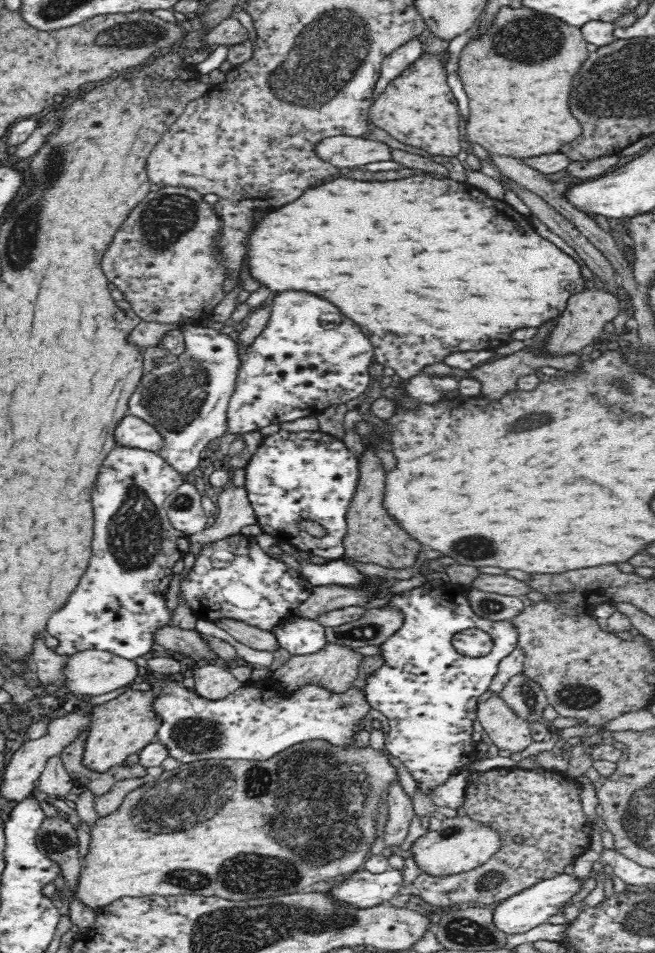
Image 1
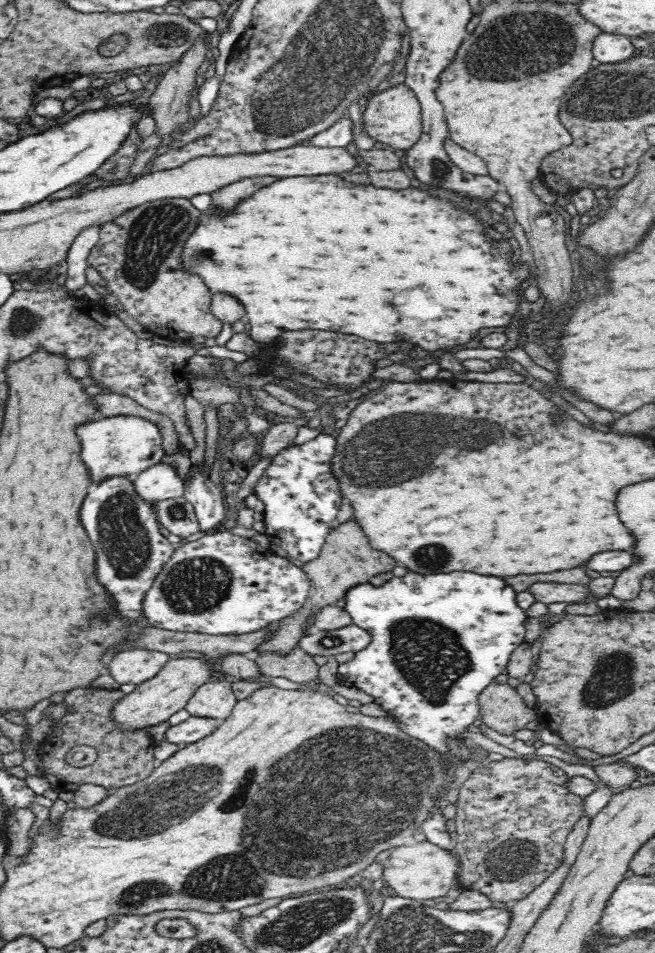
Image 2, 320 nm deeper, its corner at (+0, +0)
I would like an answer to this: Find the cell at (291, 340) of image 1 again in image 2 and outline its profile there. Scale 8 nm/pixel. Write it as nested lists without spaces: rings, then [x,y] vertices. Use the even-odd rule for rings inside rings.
[[[193,465],[187,476],[191,476],[191,482],[185,488],[184,496],[193,504],[200,534],[217,533],[225,521],[226,512],[221,487],[212,484],[206,475],[206,468],[201,465]]]

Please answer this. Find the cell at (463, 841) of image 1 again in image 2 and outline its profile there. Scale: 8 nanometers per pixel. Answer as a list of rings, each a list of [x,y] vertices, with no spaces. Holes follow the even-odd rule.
[[[430,841],[419,842],[414,846],[399,846],[389,851],[388,858],[382,863],[382,880],[384,890],[391,888],[398,897],[425,901],[439,896],[446,896],[453,886],[454,872],[456,872],[456,859],[448,849],[440,848]]]

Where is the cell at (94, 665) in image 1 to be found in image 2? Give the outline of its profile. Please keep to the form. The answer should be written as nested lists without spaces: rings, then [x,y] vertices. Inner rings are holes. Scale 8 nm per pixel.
[[[125,650],[109,658],[108,668],[116,682],[121,685],[135,684],[138,686],[154,678],[164,668],[169,658],[170,656],[164,652]]]

